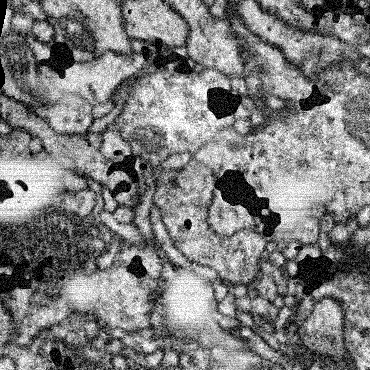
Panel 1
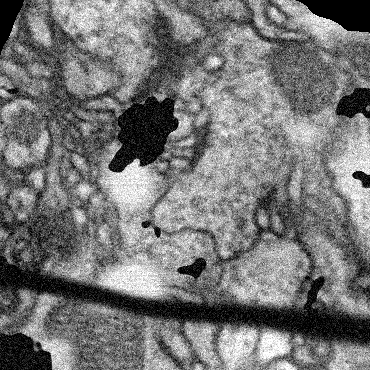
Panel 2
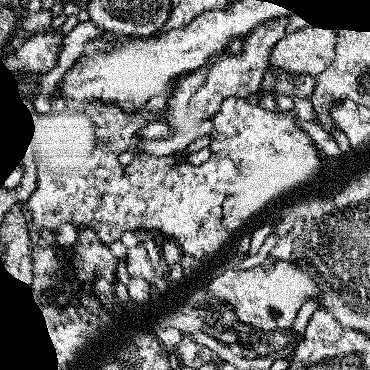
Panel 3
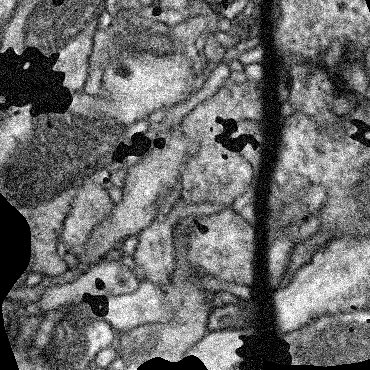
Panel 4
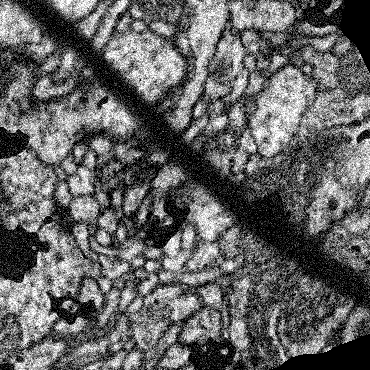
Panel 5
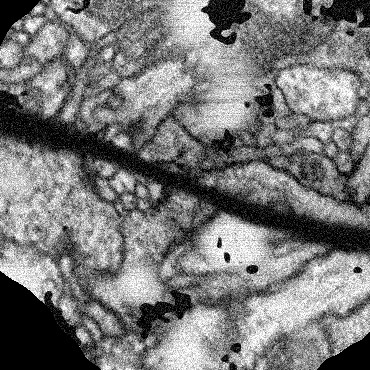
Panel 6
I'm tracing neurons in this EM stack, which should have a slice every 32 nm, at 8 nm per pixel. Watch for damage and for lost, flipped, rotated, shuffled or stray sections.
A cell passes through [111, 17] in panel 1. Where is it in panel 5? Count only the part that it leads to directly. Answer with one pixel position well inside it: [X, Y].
[206, 13]

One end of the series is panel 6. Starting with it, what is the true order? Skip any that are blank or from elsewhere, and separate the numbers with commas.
6, 5, 4, 3, 2, 1

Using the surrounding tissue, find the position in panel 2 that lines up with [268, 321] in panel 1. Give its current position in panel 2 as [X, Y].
[83, 137]

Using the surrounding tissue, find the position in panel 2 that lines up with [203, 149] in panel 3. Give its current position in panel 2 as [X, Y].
[269, 221]

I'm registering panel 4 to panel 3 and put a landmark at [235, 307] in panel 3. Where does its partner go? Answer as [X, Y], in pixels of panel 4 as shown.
[157, 61]

